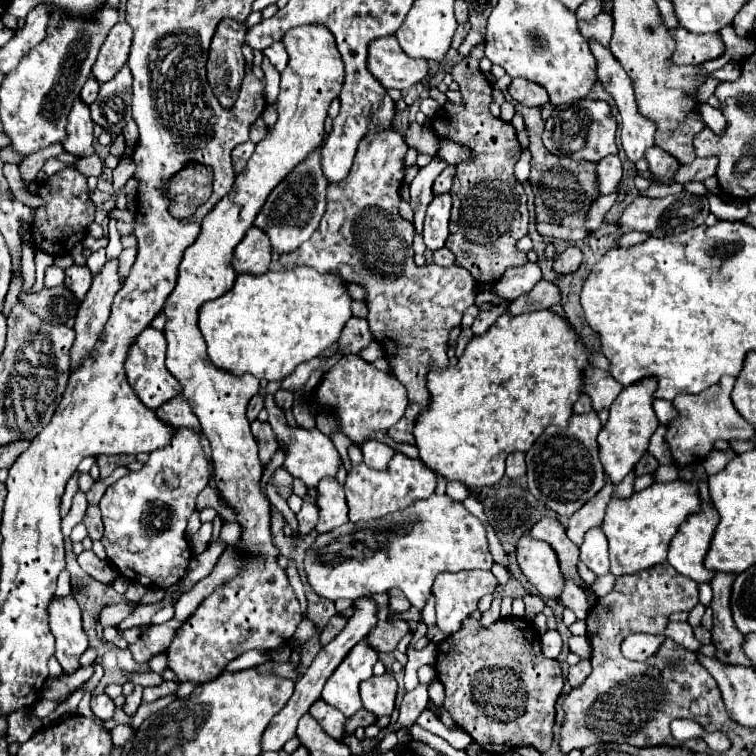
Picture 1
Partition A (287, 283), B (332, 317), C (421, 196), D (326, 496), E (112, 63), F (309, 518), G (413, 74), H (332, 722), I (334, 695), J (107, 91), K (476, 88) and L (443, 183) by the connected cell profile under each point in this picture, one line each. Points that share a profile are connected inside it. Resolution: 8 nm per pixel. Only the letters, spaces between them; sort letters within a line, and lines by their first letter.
A B
C
D
E
F
G
H
I
J
K
L

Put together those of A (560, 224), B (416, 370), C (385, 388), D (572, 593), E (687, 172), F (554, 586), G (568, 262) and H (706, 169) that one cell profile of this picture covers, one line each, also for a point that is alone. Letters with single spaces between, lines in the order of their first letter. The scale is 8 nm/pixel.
A
B
C
D
E H
F
G

